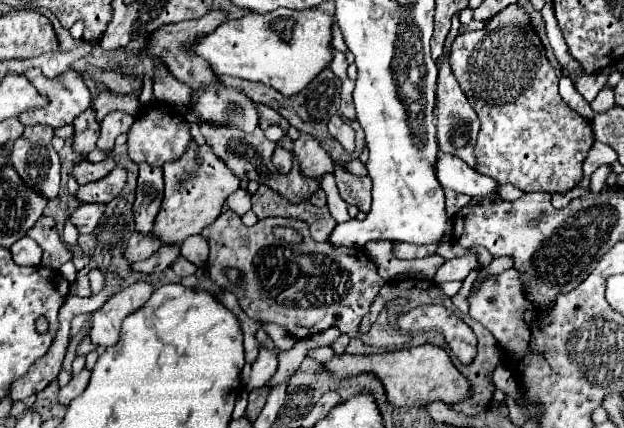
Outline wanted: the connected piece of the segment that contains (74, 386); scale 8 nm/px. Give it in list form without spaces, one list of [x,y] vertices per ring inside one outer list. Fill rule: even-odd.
[[[85,367],[81,373],[73,375],[71,381],[69,381],[61,391],[59,391],[59,401],[61,401],[63,405],[69,405],[71,399],[79,397],[79,395],[85,391],[87,383],[89,383],[89,375],[91,375],[91,371],[89,371],[87,367]]]

